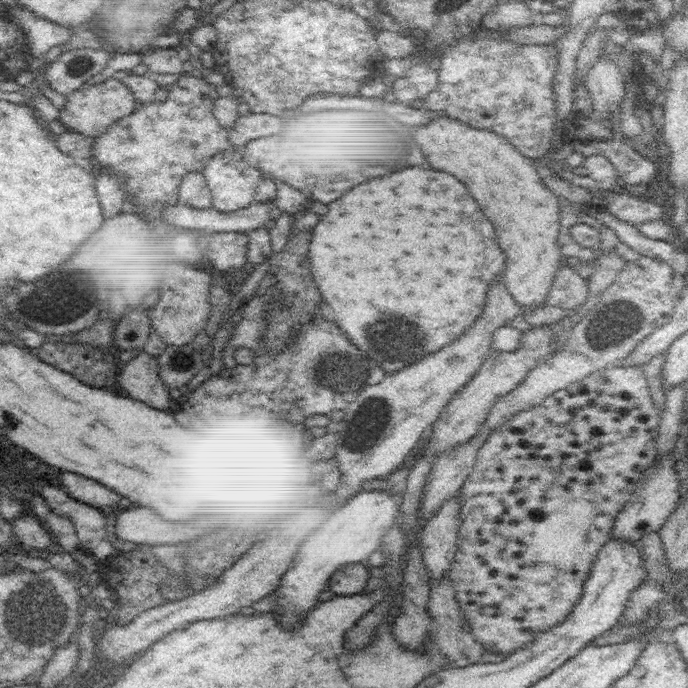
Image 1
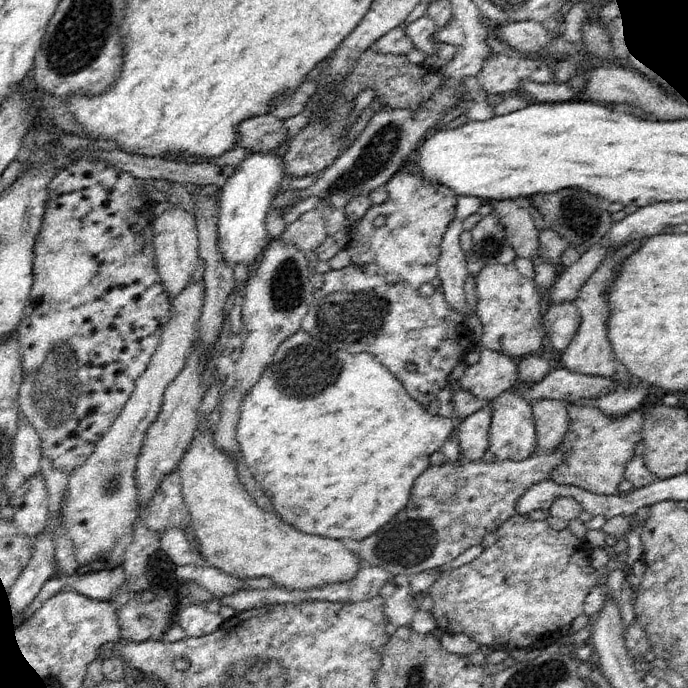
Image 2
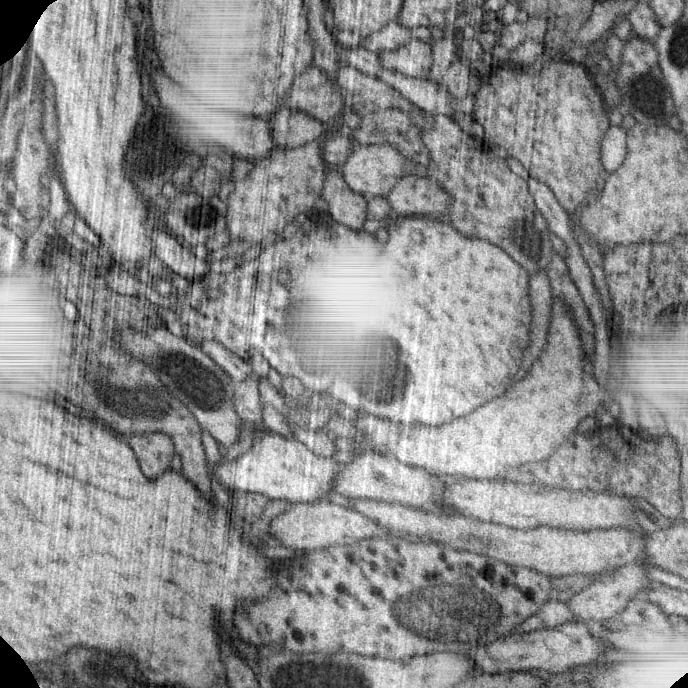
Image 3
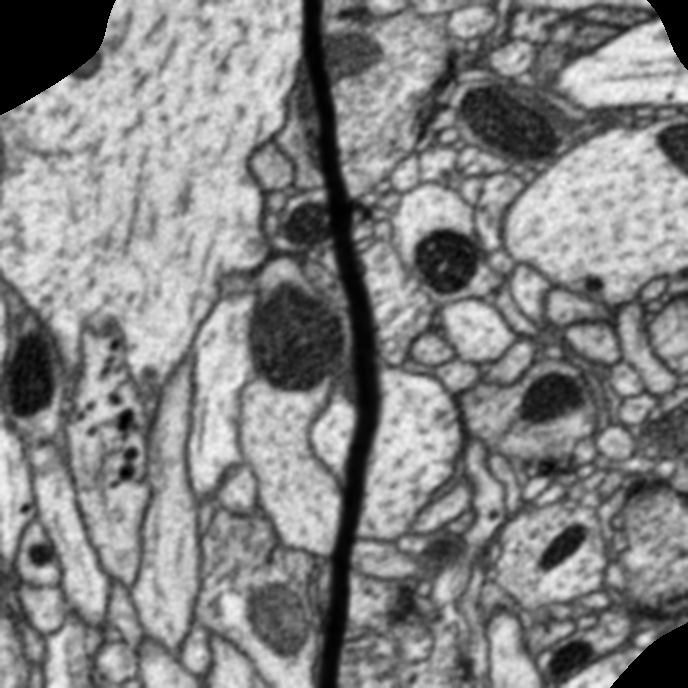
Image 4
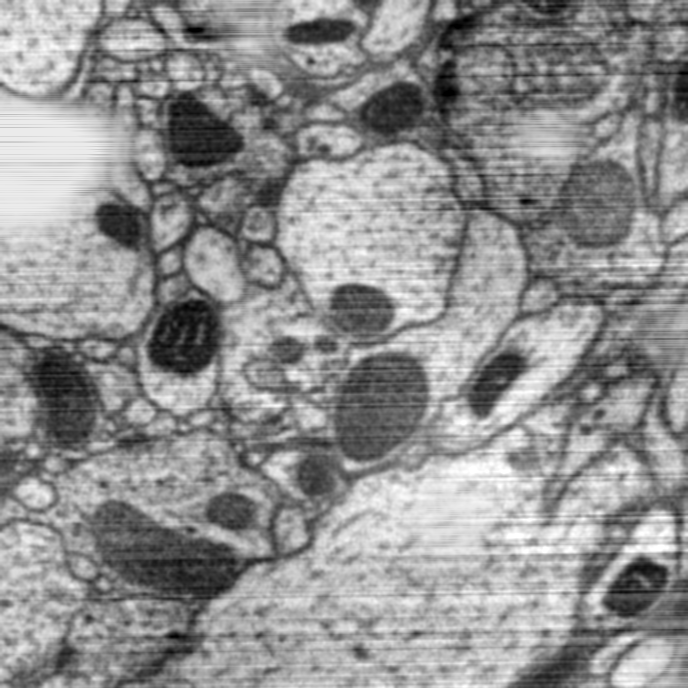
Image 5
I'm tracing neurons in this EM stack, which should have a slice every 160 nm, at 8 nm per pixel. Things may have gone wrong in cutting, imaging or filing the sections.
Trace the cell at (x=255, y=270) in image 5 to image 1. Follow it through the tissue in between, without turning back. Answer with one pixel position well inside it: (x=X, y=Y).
(x=226, y=251)

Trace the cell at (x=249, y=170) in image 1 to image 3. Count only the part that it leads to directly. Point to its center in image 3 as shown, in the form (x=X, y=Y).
(x=374, y=170)

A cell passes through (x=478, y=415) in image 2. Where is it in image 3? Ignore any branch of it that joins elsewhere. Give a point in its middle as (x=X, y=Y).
(x=414, y=196)

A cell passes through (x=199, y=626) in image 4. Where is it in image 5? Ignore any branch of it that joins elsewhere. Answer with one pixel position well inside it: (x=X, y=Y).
(x=680, y=221)

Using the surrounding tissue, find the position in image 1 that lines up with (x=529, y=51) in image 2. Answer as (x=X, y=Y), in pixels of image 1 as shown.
(x=48, y=524)

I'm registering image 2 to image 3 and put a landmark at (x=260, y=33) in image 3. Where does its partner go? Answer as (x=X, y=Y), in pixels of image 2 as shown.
(x=666, y=330)

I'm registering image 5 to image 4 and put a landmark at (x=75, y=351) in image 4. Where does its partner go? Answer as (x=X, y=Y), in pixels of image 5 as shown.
(x=559, y=528)

